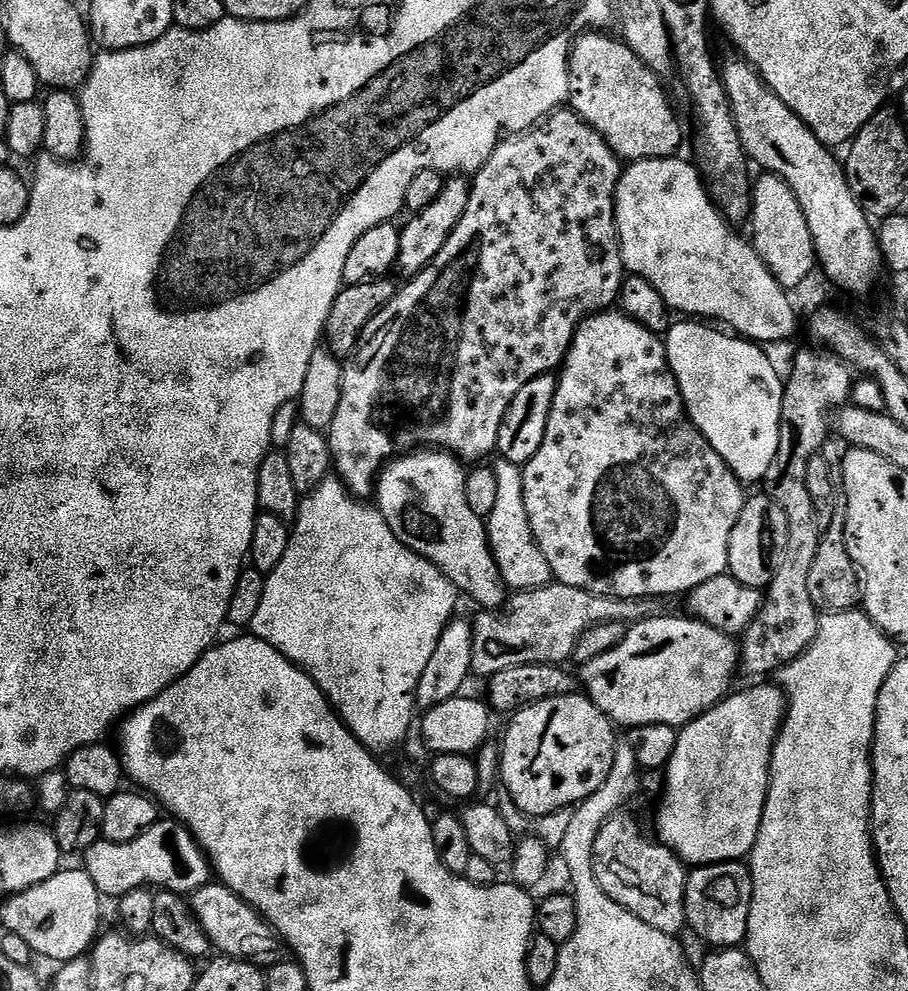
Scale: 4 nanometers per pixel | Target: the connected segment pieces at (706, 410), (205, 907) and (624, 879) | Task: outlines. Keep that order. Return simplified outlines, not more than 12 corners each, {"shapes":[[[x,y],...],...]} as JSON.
{"shapes":[[[704,322],[663,341],[685,413],[741,482],[778,454],[784,380]],[[210,882],[190,907],[223,957],[264,968],[283,941],[227,885]],[[628,814],[592,847],[598,886],[646,926],[685,931],[686,865]]]}

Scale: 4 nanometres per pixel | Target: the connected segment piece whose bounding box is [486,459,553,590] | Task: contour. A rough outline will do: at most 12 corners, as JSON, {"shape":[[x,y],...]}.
{"shape":[[497,459],[498,506],[486,518],[509,589],[553,575],[526,514],[521,465]]}

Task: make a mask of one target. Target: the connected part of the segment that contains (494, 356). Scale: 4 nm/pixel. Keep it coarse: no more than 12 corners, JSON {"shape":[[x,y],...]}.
{"shape":[[508,134],[370,318],[327,428],[371,497],[480,462],[626,279],[620,157]]}

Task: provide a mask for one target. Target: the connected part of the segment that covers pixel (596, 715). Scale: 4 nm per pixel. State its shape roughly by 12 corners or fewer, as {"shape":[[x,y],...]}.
{"shape":[[587,695],[520,709],[498,780],[531,817],[582,803],[617,729]]}

